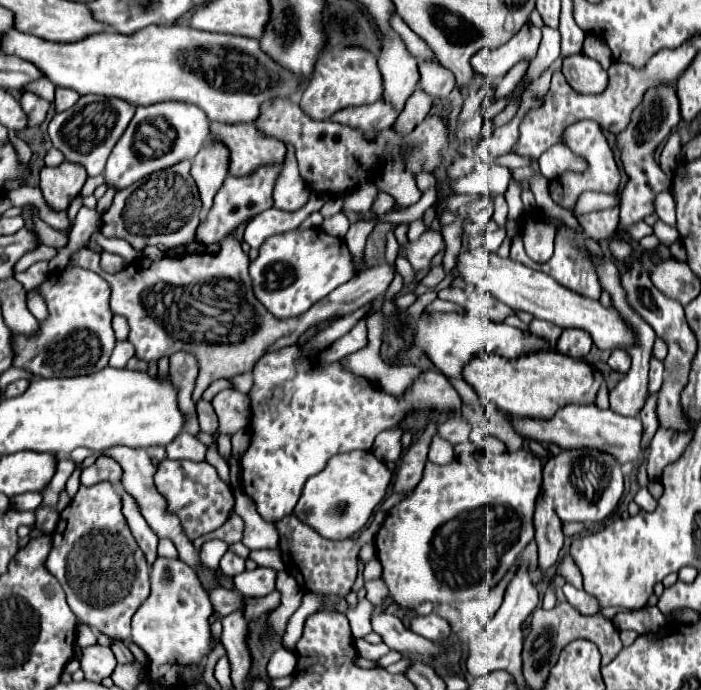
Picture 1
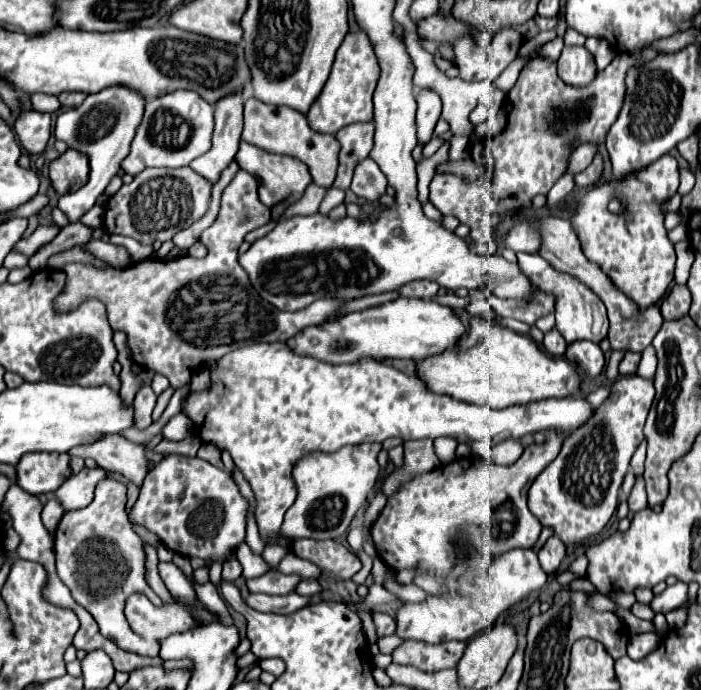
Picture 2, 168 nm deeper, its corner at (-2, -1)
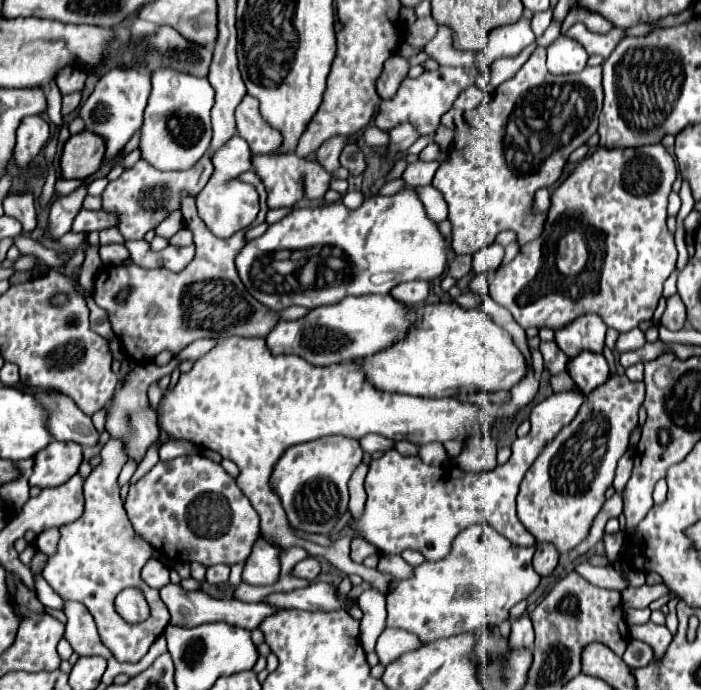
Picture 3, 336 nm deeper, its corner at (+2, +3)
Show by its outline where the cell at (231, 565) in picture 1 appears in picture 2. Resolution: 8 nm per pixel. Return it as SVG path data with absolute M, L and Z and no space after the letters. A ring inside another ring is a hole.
M229 560L227 564L223 564L223 580L225 582L233 582L239 576L241 576L241 564L239 564L239 560Z

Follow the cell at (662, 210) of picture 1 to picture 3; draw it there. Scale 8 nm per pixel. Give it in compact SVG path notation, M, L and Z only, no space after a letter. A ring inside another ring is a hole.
M489 244L489 248L481 248L473 256L473 272L475 274L487 274L489 270L497 270L503 260L503 246L501 244Z

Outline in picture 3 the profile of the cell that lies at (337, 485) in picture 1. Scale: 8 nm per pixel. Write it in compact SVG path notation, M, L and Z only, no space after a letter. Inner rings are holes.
M325 436L289 448L273 470L271 486L281 496L291 526L307 534L329 534L347 512L347 482L361 462L359 440L347 436Z

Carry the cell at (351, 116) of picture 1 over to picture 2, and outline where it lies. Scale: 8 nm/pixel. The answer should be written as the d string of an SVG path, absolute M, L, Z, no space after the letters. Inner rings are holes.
M371 122L369 124L349 124L341 128L341 132L337 132L335 138L341 150L339 150L339 170L333 182L335 188L341 188L341 190L349 188L355 166L363 158L367 158L373 148L373 132L375 132L375 126Z

